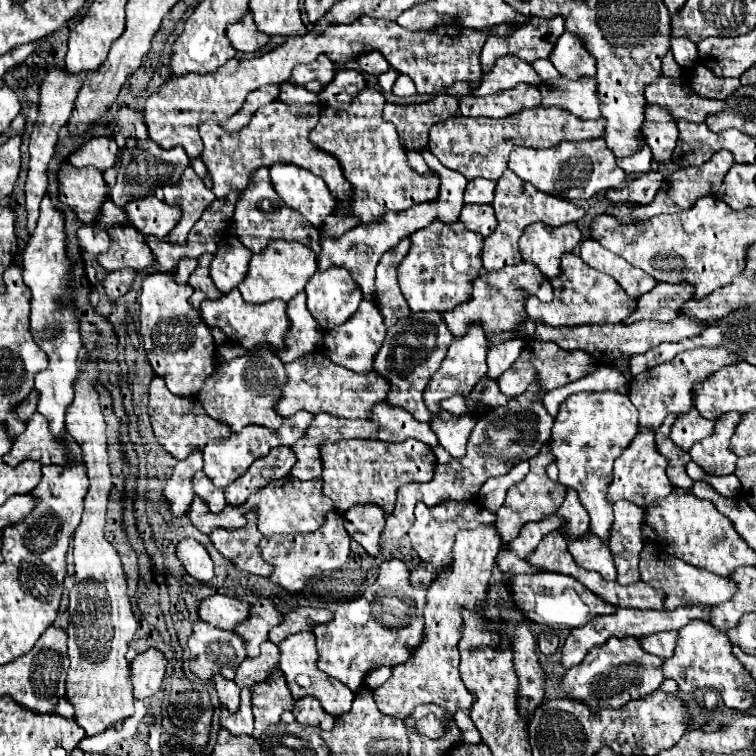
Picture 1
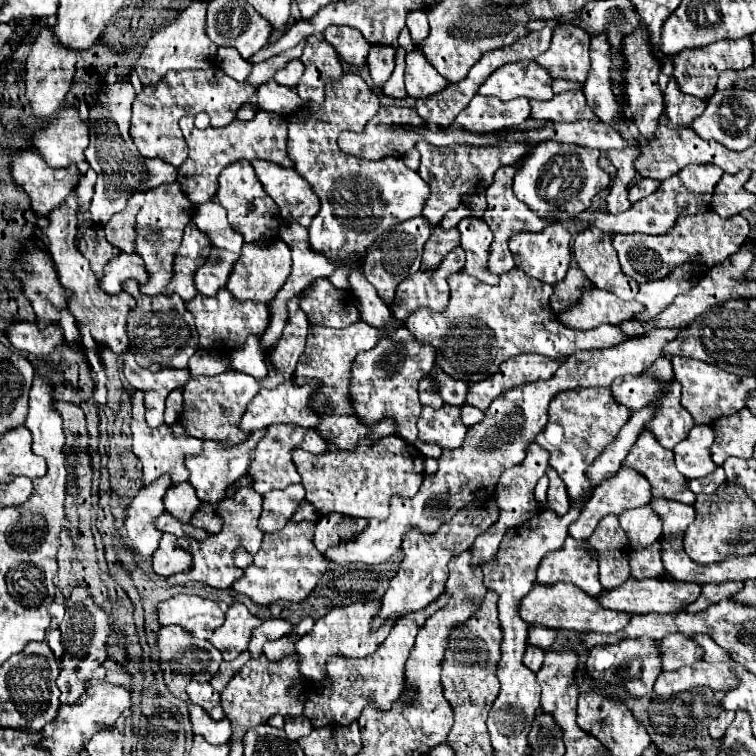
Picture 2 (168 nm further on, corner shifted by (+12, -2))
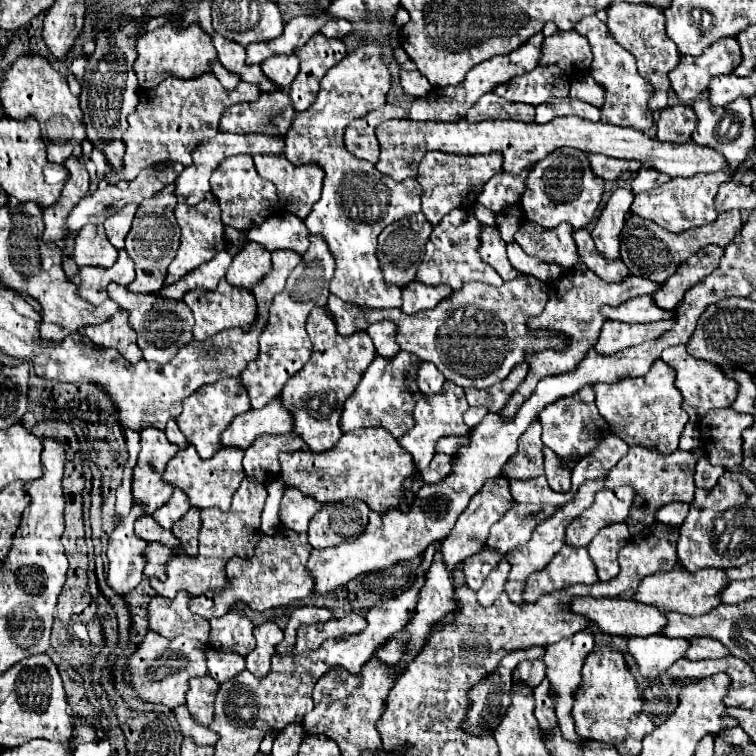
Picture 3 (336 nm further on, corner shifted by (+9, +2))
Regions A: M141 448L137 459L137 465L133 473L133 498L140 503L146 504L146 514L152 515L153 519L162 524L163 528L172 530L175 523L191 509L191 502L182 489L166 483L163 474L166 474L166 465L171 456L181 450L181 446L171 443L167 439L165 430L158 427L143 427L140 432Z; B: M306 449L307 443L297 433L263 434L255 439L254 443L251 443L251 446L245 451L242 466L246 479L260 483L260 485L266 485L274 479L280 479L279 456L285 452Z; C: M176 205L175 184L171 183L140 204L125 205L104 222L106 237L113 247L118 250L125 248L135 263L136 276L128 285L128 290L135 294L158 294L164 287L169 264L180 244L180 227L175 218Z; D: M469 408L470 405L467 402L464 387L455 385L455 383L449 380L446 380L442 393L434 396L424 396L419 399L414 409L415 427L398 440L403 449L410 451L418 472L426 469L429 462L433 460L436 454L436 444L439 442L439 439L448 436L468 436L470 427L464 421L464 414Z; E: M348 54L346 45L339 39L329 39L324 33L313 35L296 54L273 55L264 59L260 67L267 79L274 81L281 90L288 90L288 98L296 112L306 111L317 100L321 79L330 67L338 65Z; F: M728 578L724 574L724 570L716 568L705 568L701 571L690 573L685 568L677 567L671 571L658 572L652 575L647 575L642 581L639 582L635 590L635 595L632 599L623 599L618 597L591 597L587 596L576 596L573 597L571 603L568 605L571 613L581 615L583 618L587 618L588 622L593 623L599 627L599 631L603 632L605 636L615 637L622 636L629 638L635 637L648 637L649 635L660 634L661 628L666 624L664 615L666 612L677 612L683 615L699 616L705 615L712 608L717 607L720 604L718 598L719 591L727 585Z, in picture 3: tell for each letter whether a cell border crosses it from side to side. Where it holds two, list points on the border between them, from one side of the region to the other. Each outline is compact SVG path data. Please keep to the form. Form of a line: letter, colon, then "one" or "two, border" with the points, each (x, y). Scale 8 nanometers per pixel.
A: two, border (175, 487), (170, 497), (152, 514)
B: one
C: two, border (138, 204), (130, 229), (124, 239), (125, 247)
D: one
E: two, border (296, 53), (299, 59), (298, 73), (288, 89)
F: two, border (632, 600), (651, 604), (665, 612)

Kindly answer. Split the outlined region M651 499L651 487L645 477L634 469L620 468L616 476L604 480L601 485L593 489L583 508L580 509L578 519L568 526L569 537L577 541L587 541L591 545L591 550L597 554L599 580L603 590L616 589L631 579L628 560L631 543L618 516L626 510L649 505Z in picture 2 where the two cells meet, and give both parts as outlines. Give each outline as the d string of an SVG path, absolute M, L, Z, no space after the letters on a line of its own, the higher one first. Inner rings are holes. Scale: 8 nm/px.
M625 467L620 468L616 473L616 476L612 476L611 479L604 480L601 485L597 485L593 492L591 492L589 498L587 498L583 508L581 508L580 516L578 519L568 526L569 537L576 539L577 541L587 541L600 520L606 515L620 516L626 510L636 509L643 505L649 505L652 499L651 487L648 481L640 475L639 472L634 469Z
M606 515L587 540L597 554L603 590L616 589L631 579L628 560L631 543L617 515Z

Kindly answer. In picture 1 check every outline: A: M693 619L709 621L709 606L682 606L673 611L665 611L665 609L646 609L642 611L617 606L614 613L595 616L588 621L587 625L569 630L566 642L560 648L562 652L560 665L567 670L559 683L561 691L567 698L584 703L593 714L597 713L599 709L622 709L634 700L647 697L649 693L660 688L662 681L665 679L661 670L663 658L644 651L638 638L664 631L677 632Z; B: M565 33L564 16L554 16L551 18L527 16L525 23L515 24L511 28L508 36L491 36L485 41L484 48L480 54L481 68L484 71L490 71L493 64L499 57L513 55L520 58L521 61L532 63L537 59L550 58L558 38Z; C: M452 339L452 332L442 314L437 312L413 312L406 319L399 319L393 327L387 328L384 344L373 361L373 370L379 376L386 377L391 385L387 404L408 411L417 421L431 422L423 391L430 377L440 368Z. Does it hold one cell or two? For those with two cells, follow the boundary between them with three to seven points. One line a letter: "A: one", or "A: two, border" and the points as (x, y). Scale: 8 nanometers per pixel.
A: two, border (637, 638), (612, 636), (593, 647), (577, 664), (567, 670)
B: one
C: one

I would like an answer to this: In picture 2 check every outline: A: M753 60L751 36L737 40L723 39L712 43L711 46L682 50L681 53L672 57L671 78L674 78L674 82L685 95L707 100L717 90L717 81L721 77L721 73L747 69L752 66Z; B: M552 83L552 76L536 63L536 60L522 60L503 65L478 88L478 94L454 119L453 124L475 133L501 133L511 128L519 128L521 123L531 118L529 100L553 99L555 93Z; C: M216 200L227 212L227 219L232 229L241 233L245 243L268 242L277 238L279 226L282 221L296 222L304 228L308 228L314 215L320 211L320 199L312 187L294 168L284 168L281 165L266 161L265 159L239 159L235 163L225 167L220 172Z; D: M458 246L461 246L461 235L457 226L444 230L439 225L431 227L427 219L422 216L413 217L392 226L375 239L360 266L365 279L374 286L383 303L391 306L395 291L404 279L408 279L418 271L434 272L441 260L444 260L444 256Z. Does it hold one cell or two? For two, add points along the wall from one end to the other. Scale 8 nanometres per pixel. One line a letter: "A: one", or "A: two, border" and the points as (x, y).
A: one
B: two, border (478, 94), (492, 95), (502, 100), (510, 100), (516, 97), (529, 99)
C: two, border (251, 160), (250, 164), (255, 172), (255, 176), (263, 190), (278, 207), (282, 220)
D: two, border (432, 227), (423, 245), (419, 270)

